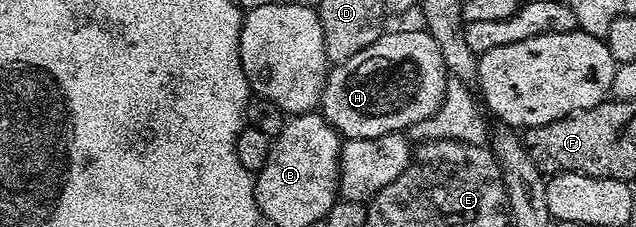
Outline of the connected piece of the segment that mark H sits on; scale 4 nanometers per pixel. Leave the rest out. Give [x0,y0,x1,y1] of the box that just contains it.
[320,28,448,139]

